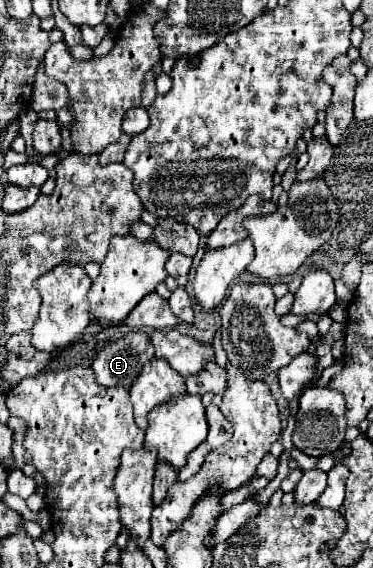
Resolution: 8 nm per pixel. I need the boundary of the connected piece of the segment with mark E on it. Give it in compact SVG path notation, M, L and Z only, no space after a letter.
M127 333L107 345L93 361L91 369L99 385L129 389L141 369L153 359L153 345L147 333Z

